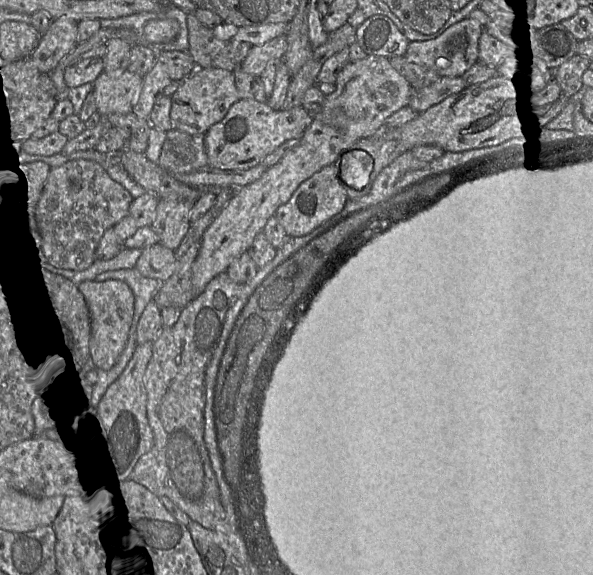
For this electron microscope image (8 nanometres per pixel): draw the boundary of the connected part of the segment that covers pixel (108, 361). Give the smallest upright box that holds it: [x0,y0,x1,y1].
[72,281,133,374]

